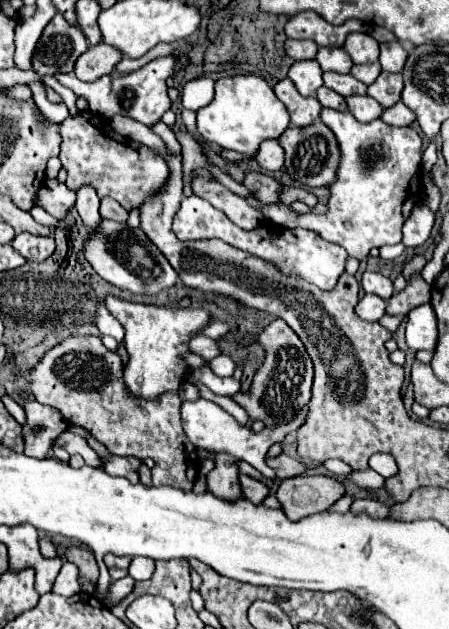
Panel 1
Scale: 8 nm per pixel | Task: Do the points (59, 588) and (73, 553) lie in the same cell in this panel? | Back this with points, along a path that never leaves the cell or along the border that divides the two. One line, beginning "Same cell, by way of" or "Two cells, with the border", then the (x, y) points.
Two cells, with the border (64, 560), (71, 562), (72, 564), (75, 564), (78, 567), (78, 576), (79, 581), (81, 582), (81, 591)

